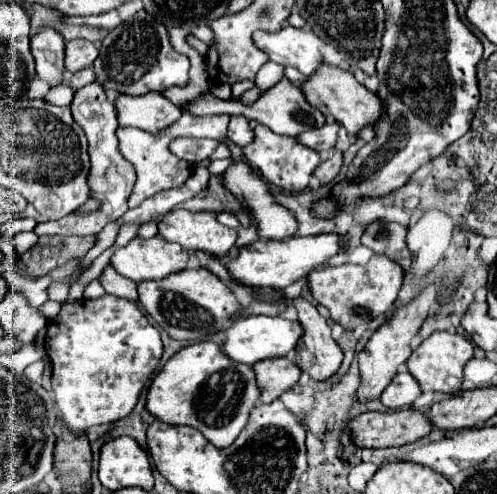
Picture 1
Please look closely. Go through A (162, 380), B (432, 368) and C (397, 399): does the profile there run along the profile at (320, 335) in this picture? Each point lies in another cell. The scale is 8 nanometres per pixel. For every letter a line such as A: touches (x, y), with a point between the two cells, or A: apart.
A: apart
B: apart
C: apart

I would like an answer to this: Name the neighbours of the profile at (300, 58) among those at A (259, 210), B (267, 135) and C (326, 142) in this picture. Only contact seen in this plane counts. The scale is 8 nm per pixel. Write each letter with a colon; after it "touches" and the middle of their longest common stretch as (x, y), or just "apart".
A: apart
B: apart
C: apart

